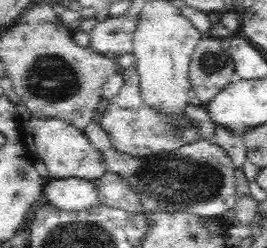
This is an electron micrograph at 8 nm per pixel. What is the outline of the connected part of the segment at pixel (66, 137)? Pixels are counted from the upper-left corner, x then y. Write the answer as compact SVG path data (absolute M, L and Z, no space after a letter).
M36 118L24 122L25 131L29 131L34 139L37 155L48 167L52 179L78 177L95 181L105 173L101 154L88 143L84 132L77 130L72 124L59 118Z

